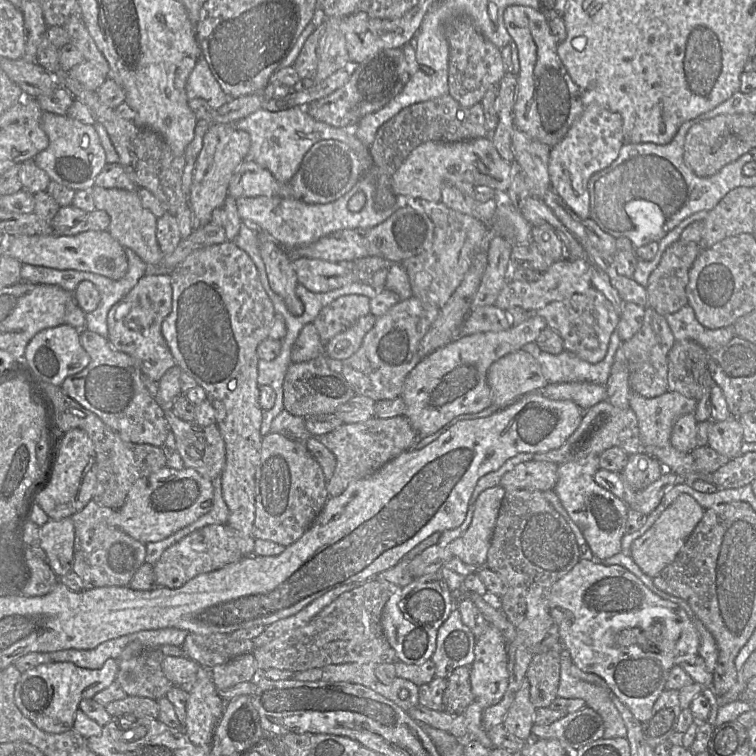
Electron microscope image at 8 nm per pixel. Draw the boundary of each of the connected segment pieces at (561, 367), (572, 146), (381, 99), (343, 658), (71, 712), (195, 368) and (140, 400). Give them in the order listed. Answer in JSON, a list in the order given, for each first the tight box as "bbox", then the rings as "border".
[{"bbox":[521,330,623,385],"border":[[[616,330],[611,334],[604,359],[596,364],[586,362],[574,353],[563,350],[558,354],[542,351],[536,342],[521,349],[530,353],[539,363],[543,376],[549,383],[592,382],[605,385],[615,360],[615,354],[623,341]]]},{"bbox":[548,104,624,218],"border":[[[598,104],[584,107],[581,115],[574,121],[565,136],[550,149],[548,172],[551,187],[580,218],[589,218],[588,181],[591,176],[608,167],[619,155],[624,144],[623,121],[620,114]]]},{"bbox":[300,48,406,129],"border":[[[402,48],[384,49],[373,55],[373,57],[368,58],[364,63],[357,65],[358,67],[353,71],[348,81],[342,87],[328,96],[312,102],[308,106],[300,106],[300,108],[305,107],[307,113],[319,122],[337,128],[353,129],[361,119],[360,117],[380,110],[402,90],[404,86],[402,77],[406,71],[406,61]]]},{"bbox":[253,579,400,673],"border":[[[369,579],[342,593],[309,623],[289,630],[253,651],[259,673],[270,668],[305,671],[343,663],[396,663],[395,650],[384,634],[381,617],[384,606],[400,587],[388,581]]]},{"bbox":[14,658,119,734],"border":[[[109,658],[100,669],[86,669],[72,662],[50,662],[38,665],[23,673],[16,684],[14,701],[18,709],[39,729],[52,734],[72,730],[75,714],[83,699],[92,699],[115,680],[119,659]]]},{"bbox":[161,240,275,557],"border":[[[228,240],[195,250],[170,271],[169,277],[172,287],[172,310],[164,319],[161,332],[176,365],[205,390],[206,399],[215,410],[216,424],[224,439],[226,450],[221,482],[222,496],[229,509],[227,524],[238,534],[243,557],[255,556],[255,474],[260,459],[263,438],[260,427],[264,411],[259,404],[257,347],[268,338],[275,316],[274,306],[262,286],[254,262],[245,251]]]},{"bbox":[61,329,170,447],"border":[[[87,329],[80,330],[80,342],[90,356],[90,363],[79,373],[66,377],[61,389],[81,406],[95,413],[108,427],[123,439],[136,444],[151,444],[163,447],[170,426],[164,408],[151,396],[142,382],[142,372],[136,361],[128,354],[114,349],[108,338]]]}]

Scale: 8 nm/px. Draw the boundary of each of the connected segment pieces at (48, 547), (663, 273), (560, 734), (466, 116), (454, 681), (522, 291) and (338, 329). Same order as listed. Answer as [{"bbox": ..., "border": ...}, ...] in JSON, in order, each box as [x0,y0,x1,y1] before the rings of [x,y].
[{"bbox":[40,517,75,576],"border":[[[71,517],[49,520],[40,527],[41,547],[46,553],[46,561],[58,576],[64,576],[73,569],[75,529]]]},{"bbox":[645,239,701,317],"border":[[[681,239],[672,243],[664,251],[659,264],[650,274],[648,285],[645,288],[648,307],[666,317],[688,304],[686,286],[688,284],[689,271],[701,251],[698,243],[686,242]]]},{"bbox":[531,706,604,754],"border":[[[585,706],[550,725],[534,724],[531,732],[534,739],[557,739],[567,754],[574,754],[583,746],[603,738],[604,723],[596,711]]]},{"bbox":[369,93,488,177],"border":[[[447,93],[437,98],[414,103],[400,110],[379,127],[369,147],[369,153],[379,171],[392,177],[410,152],[424,142],[457,142],[486,136],[488,133],[485,129],[481,103],[464,107]]]},{"bbox":[443,667,473,715],"border":[[[458,667],[447,678],[447,688],[443,695],[444,711],[450,715],[463,715],[473,701],[470,667]]]},{"bbox":[495,257,592,312],"border":[[[568,257],[555,261],[536,281],[514,281],[508,279],[501,289],[495,304],[502,310],[521,307],[530,312],[540,309],[550,302],[562,300],[575,293],[584,293],[592,287],[590,281],[590,262]]]},{"bbox":[312,295,370,345],"border":[[[362,295],[341,296],[325,306],[312,322],[323,345],[370,313],[370,299]]]}]

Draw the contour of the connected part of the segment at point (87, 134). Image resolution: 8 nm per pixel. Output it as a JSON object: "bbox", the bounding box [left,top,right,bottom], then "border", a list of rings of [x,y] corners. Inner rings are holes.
{"bbox":[35,112,107,191],"border":[[[43,112],[41,128],[49,139],[48,147],[36,155],[35,164],[44,170],[52,181],[74,191],[92,189],[96,177],[107,164],[105,151],[93,125],[83,124],[67,115]]]}

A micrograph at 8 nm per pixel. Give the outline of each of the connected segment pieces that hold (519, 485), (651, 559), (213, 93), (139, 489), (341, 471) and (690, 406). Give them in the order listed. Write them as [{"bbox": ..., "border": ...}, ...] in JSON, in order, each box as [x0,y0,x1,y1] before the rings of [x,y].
[{"bbox":[500,460,558,490],"border":[[[529,460],[516,465],[503,475],[500,484],[505,490],[554,489],[558,481],[558,464],[548,461]]]},{"bbox":[632,494,705,578],"border":[[[680,494],[677,496],[660,514],[653,525],[632,542],[632,559],[642,572],[654,578],[668,566],[685,544],[702,518],[704,511],[705,509],[690,495]]]},{"bbox":[186,55,233,109],"border":[[[202,55],[187,79],[186,93],[188,100],[202,98],[213,109],[218,109],[233,99],[221,89]]]},{"bbox":[118,466,213,544],"border":[[[165,466],[132,485],[124,505],[118,510],[120,529],[143,544],[161,541],[209,512],[213,496],[212,481],[195,469],[176,470]]]},{"bbox":[317,416,418,496],"border":[[[396,416],[372,417],[364,422],[342,423],[335,430],[317,437],[336,457],[333,476],[327,483],[329,496],[340,495],[351,482],[374,473],[408,450],[417,436],[418,433],[406,416]]]},{"bbox":[629,390,697,447],"border":[[[669,390],[652,398],[632,392],[629,407],[637,418],[641,447],[669,445],[675,422],[683,415],[692,414],[697,402]]]}]

